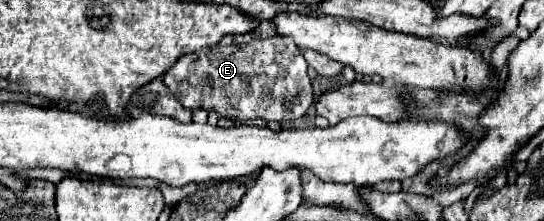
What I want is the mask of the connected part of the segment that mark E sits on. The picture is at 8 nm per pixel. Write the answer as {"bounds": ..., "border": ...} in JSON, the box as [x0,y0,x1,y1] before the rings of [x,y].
{"bounds":[165,37,313,123],"border":[[[271,37],[247,45],[207,47],[181,57],[165,75],[169,91],[189,109],[205,107],[233,123],[249,119],[293,121],[305,115],[313,103],[313,89],[307,77],[307,61],[291,39]]]}

